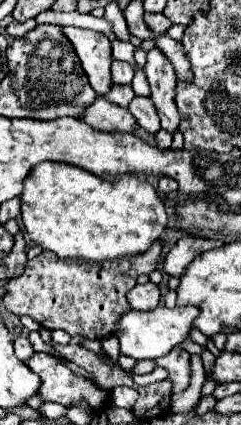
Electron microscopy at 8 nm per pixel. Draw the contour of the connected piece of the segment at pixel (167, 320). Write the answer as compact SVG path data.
M159 305L157 309L147 309L147 311L135 311L129 309L121 315L117 321L117 339L119 339L119 351L121 355L133 357L133 359L159 359L167 355L175 345L179 345L191 331L193 319L199 315L197 307L165 307Z

